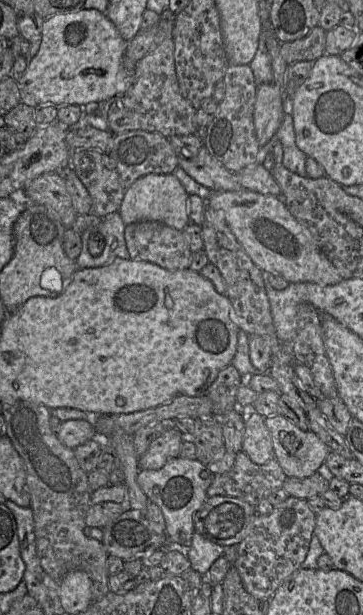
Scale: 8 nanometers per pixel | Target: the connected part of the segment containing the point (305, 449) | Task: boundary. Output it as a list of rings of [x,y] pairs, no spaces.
[[[282,415],[266,417],[264,423],[271,435],[274,458],[287,477],[308,478],[312,476],[325,462],[331,451],[314,432],[299,429]]]

